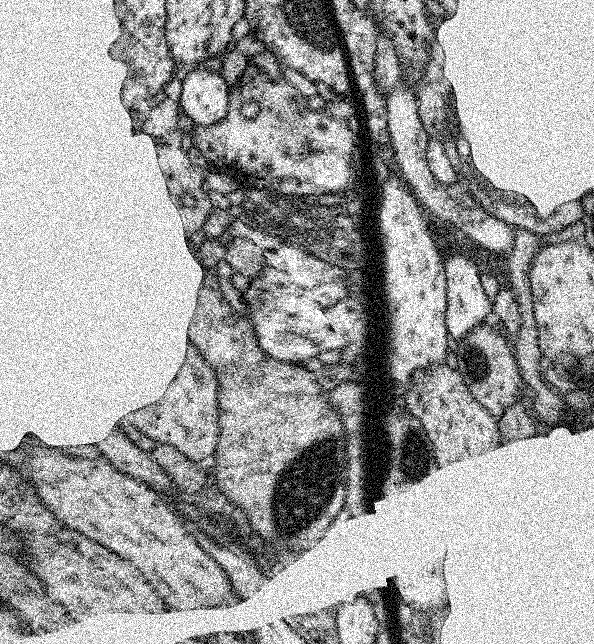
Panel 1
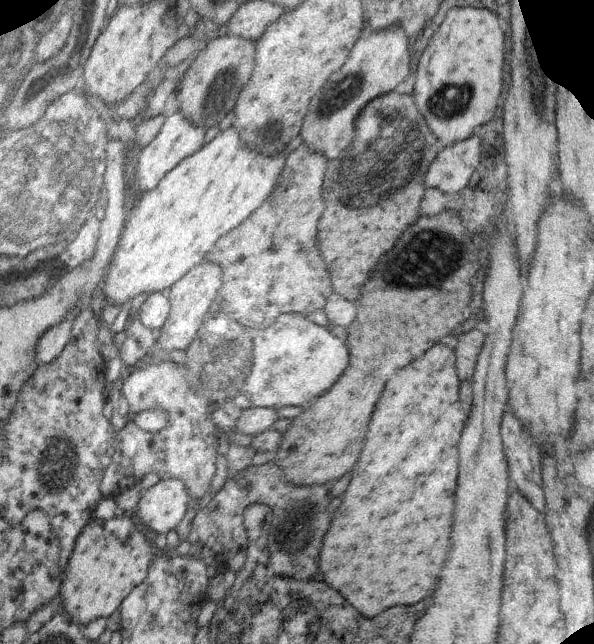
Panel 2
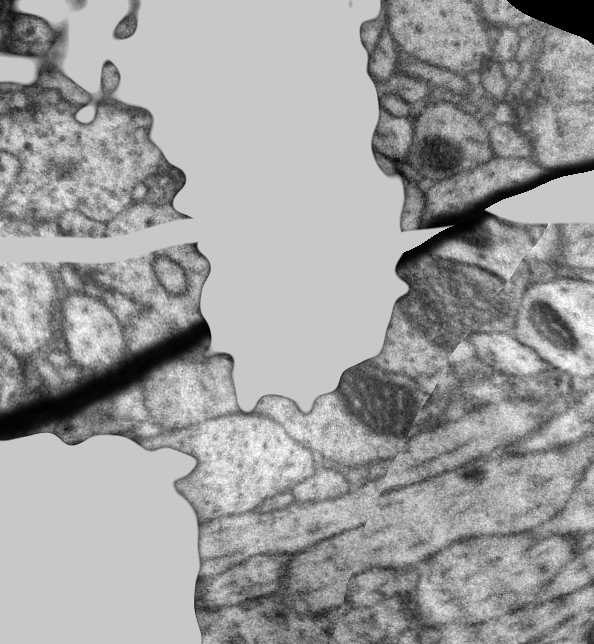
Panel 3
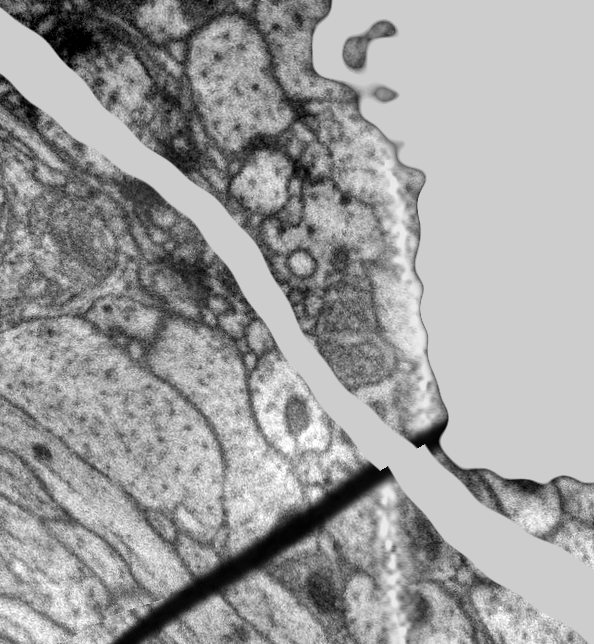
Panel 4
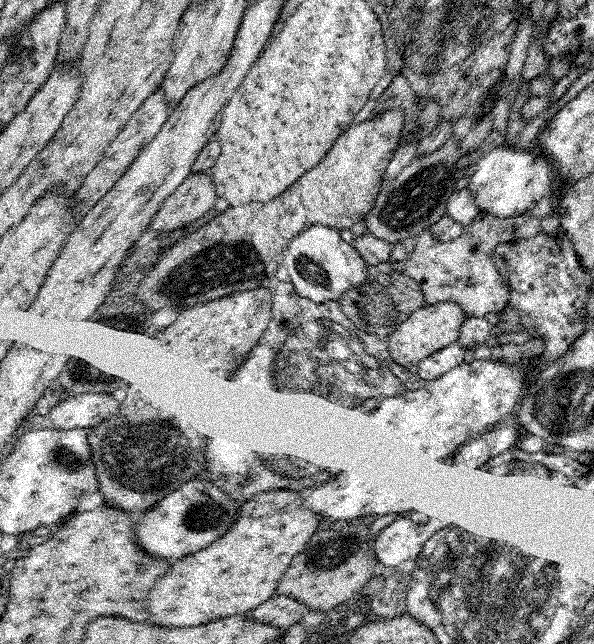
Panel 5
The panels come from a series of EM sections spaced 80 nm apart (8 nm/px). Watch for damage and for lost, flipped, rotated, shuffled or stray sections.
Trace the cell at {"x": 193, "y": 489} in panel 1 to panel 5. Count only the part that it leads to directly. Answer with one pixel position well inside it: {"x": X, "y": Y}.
{"x": 193, "y": 197}

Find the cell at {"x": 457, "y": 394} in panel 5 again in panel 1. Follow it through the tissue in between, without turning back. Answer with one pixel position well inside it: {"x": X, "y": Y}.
{"x": 403, "y": 286}

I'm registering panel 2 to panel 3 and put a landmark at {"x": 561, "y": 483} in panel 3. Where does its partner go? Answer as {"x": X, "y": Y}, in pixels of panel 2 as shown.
{"x": 569, "y": 197}

